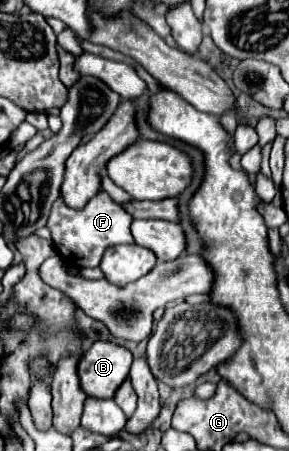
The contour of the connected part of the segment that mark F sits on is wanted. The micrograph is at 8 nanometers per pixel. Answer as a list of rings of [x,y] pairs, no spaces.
[[[100,191],[80,211],[66,207],[62,203],[62,199],[58,199],[52,205],[52,213],[50,213],[50,219],[48,219],[48,229],[52,231],[52,239],[54,239],[54,245],[60,253],[60,257],[62,257],[62,261],[70,267],[82,269],[82,267],[98,267],[100,259],[102,259],[102,253],[110,245],[134,243],[132,233],[130,233],[130,223],[132,223],[132,217],[124,209],[120,209],[120,205],[114,203],[108,193]]]

